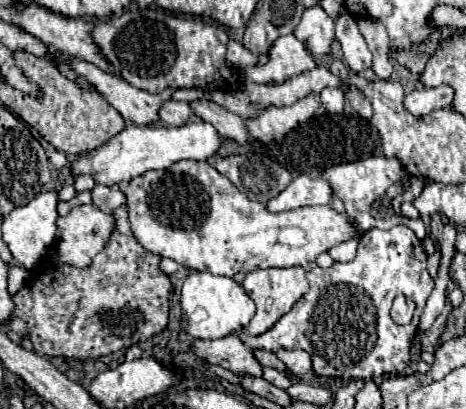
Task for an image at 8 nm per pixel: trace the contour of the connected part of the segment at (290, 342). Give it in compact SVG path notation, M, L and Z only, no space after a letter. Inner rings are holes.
M407 226L391 230L371 228L361 234L357 256L351 262L335 262L331 268L307 272L311 290L265 334L239 334L249 348L301 348L311 354L313 370L331 378L377 380L387 374L401 374L409 364L409 346L419 316L433 290L427 272L427 254L421 240ZM403 294L417 306L411 324L399 326L389 316L393 300Z

